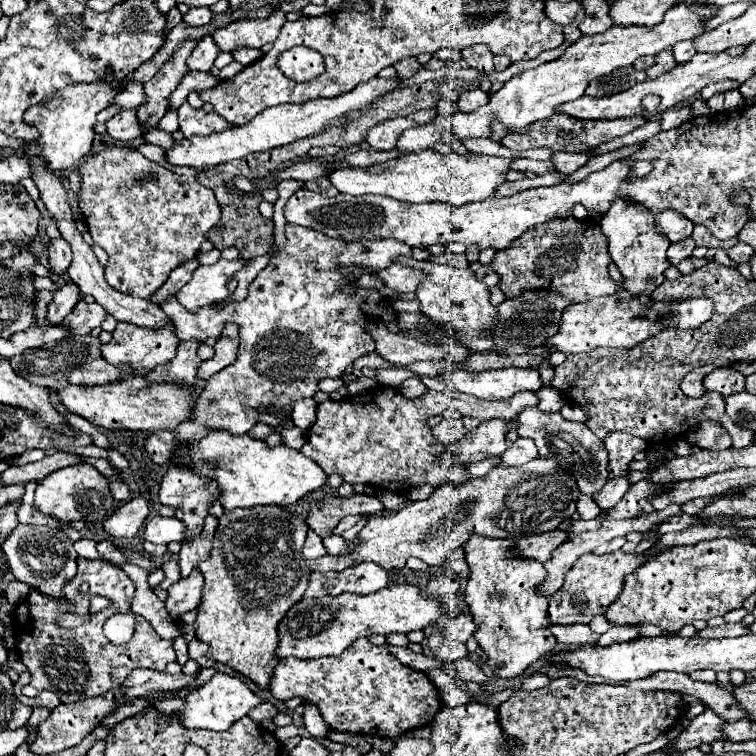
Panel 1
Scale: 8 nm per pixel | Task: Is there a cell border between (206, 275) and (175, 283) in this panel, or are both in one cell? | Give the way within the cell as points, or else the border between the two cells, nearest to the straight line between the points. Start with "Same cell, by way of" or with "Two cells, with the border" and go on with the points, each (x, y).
Two cells, with the border (175, 295), (187, 282), (191, 281), (193, 272), (200, 266)

